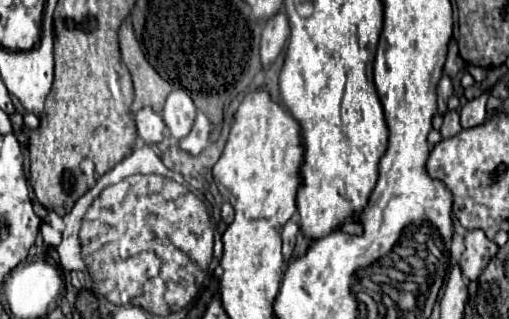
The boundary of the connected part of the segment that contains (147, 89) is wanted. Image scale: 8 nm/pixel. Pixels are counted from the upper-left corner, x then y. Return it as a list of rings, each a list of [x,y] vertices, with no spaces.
[[[126,19],[122,23],[118,37],[120,37],[122,61],[126,63],[130,75],[132,75],[132,81],[134,81],[134,89],[136,89],[132,111],[136,113],[138,109],[142,109],[142,105],[150,105],[156,113],[160,113],[168,93],[172,91],[172,85],[168,81],[164,81],[156,73],[156,69],[146,61],[146,57],[140,49],[140,43],[134,35],[134,27],[132,27],[130,19]]]

